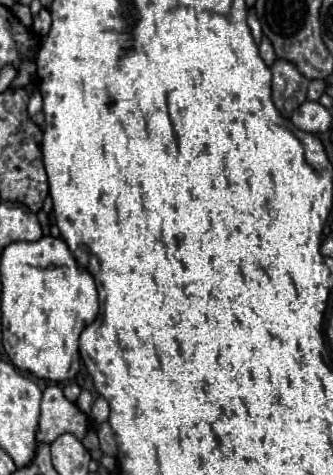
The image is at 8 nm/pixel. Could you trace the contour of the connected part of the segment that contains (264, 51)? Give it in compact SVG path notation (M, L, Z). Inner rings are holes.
M262 38L262 42L260 42L260 56L262 56L262 60L264 60L268 66L272 66L272 62L276 60L274 48L272 48L272 44L270 44L268 38Z

